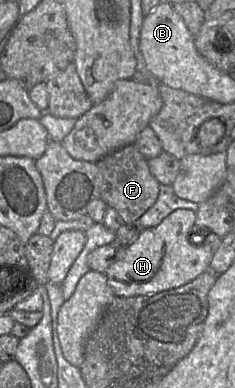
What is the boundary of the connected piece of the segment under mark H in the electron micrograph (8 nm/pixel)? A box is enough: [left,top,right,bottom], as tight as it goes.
[104,209,213,296]

